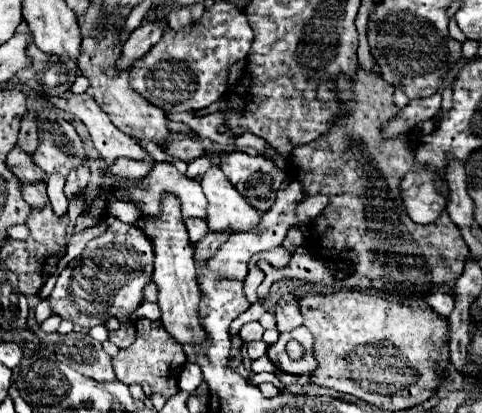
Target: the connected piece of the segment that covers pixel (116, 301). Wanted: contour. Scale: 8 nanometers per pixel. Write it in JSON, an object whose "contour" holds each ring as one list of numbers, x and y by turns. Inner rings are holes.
{"contour":[[133,228,133,232,137,234,137,236,133,236,133,248,125,248,123,252,117,252,117,254,123,254,123,268,119,266,119,270,115,270,115,272,103,270,109,276,103,274,99,280,83,276,83,272,79,272,81,260,69,264,59,274,57,284,49,296,49,302,51,302,51,308,55,314,59,314,61,318,71,320,73,324,83,326,83,328,103,324,105,318,109,318,109,316,123,318,123,322,127,322,127,316,143,302,141,300,143,286,151,280,151,274,153,274,153,246,143,236,141,230],[117,272,119,272,119,278,113,278,113,274,117,274],[95,310,99,310,99,314,95,314]]}

